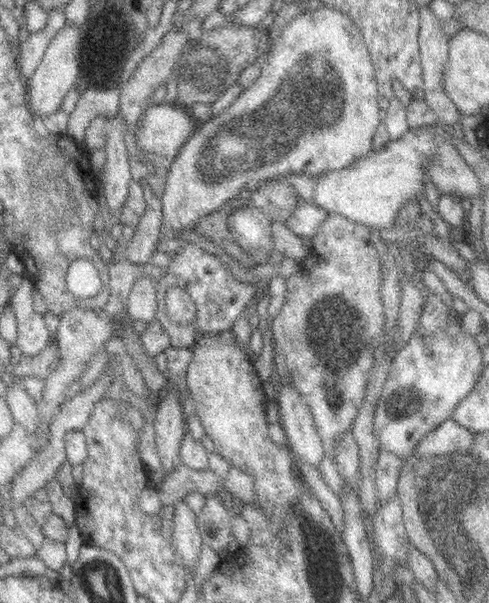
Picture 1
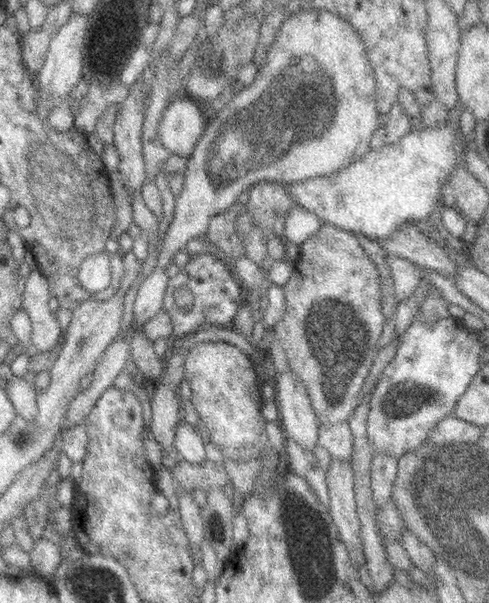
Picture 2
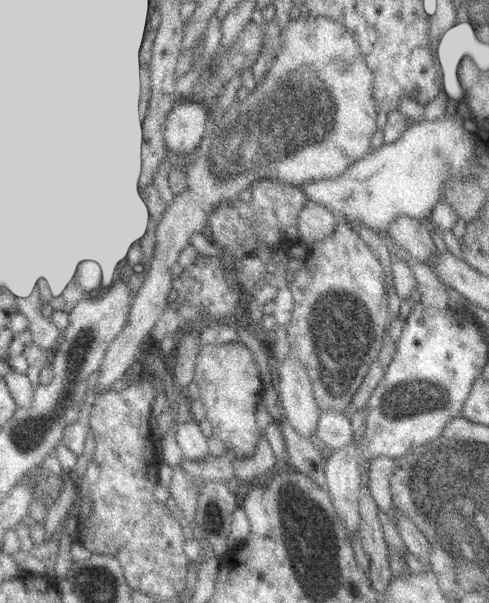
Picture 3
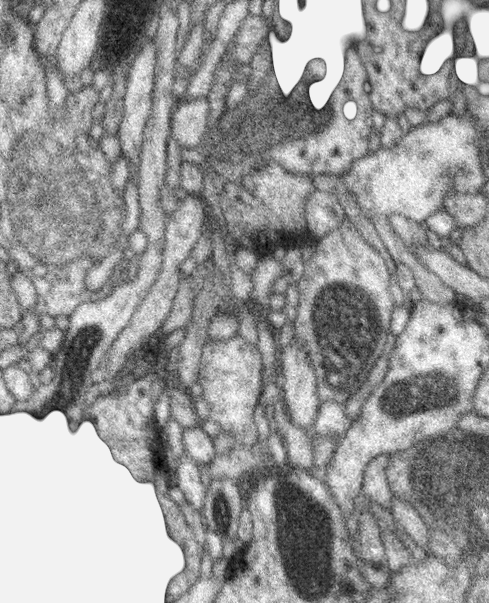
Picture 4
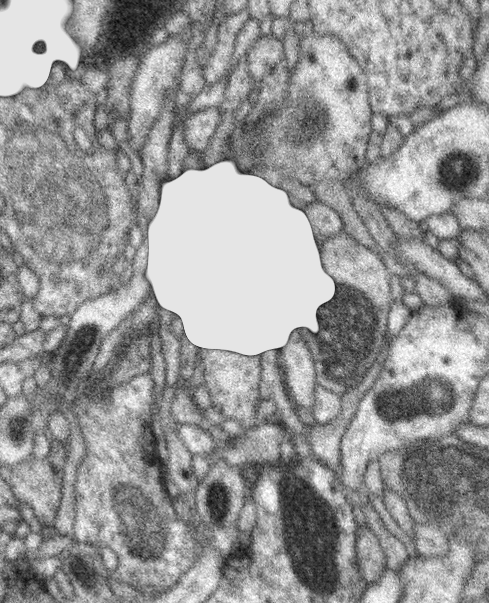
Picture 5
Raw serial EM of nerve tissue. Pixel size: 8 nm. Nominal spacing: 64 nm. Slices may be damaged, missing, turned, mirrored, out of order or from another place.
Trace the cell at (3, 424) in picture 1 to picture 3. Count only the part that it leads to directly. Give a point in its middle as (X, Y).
(2, 408)

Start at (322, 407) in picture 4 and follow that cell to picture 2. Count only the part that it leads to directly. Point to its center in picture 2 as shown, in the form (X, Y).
(337, 440)

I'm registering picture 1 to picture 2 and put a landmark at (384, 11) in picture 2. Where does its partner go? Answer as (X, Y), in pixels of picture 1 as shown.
(383, 12)

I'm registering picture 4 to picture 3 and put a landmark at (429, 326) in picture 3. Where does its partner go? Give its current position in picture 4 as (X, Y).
(432, 324)

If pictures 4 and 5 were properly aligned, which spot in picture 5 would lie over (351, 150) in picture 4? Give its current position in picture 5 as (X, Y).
(351, 161)

